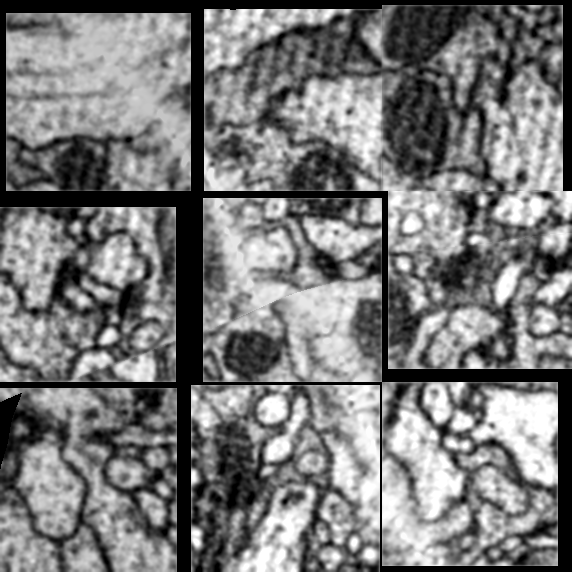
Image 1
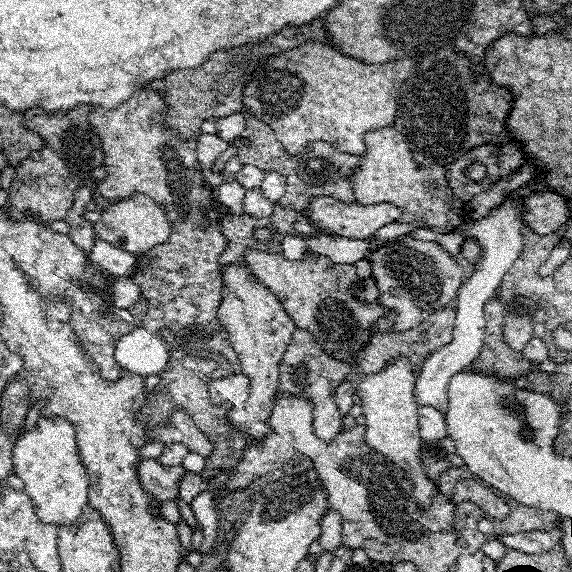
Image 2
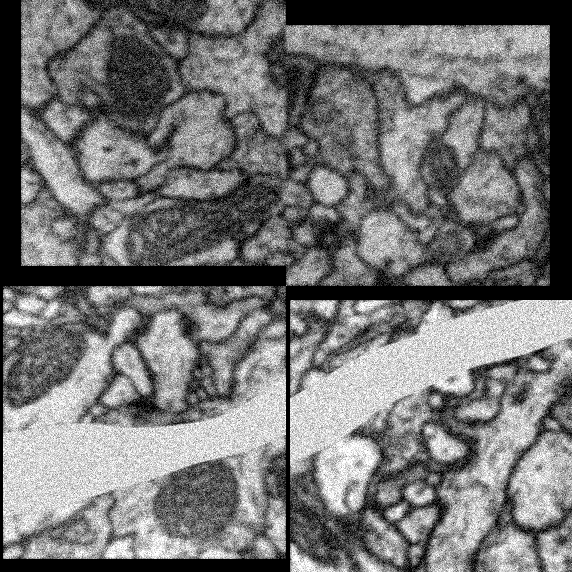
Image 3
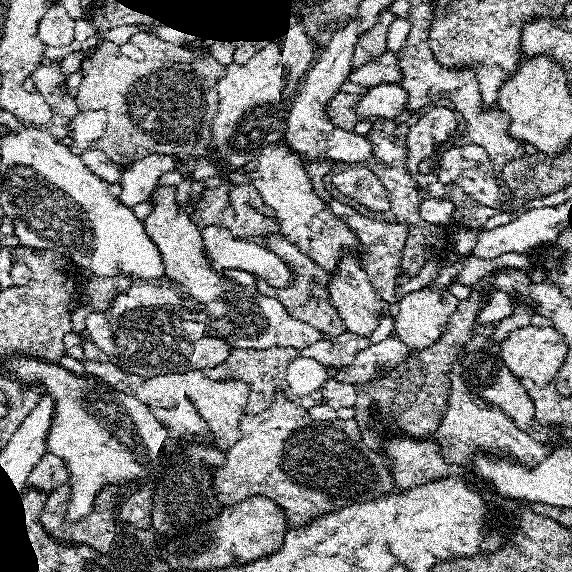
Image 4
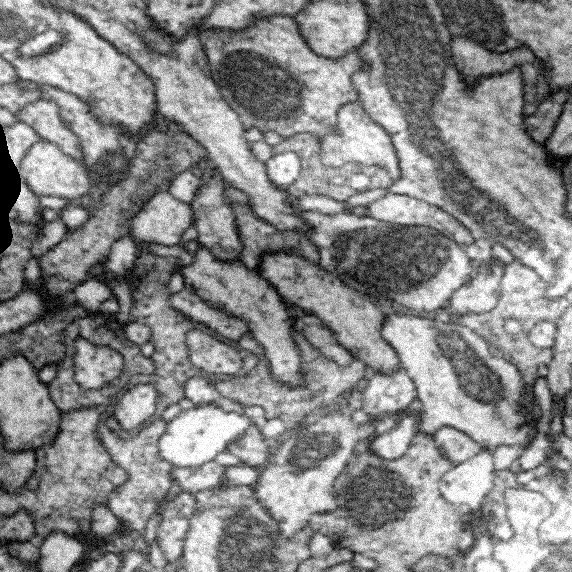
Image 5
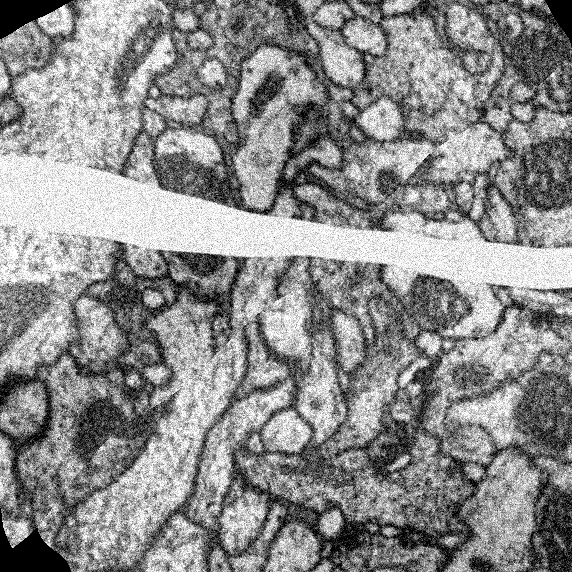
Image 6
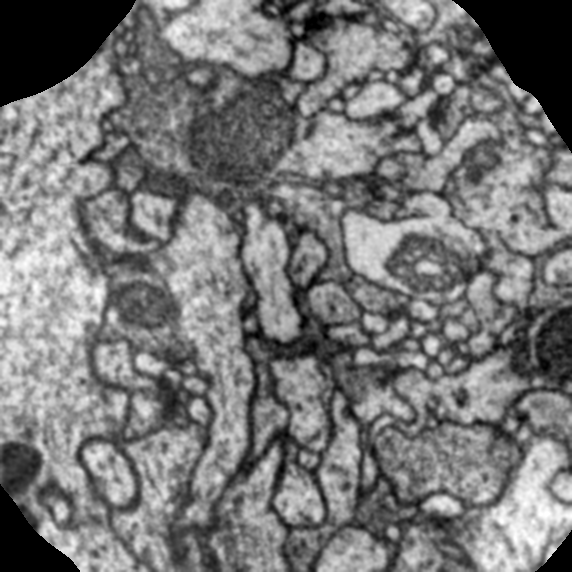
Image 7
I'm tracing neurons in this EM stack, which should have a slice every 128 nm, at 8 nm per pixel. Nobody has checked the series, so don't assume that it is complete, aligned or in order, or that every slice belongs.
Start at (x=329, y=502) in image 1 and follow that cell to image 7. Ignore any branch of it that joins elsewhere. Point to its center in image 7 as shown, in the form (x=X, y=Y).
(x=444, y=84)

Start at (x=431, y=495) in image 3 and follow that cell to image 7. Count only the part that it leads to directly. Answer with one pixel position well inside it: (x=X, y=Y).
(x=433, y=256)

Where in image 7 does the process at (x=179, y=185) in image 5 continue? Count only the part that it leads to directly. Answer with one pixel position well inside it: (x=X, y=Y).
(x=307, y=458)

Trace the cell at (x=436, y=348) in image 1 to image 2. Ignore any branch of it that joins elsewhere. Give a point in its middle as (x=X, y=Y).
(x=437, y=331)

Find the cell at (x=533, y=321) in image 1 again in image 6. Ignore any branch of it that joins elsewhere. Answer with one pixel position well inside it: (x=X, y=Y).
(x=199, y=39)

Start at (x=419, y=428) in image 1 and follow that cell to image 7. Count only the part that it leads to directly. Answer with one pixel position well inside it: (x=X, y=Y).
(x=304, y=380)

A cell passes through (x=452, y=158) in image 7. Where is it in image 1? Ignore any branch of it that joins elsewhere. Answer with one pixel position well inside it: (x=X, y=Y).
(x=128, y=473)

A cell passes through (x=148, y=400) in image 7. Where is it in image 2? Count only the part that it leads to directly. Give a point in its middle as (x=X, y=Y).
(x=390, y=175)

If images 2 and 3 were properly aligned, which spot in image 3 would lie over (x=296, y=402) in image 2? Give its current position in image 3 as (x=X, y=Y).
(x=256, y=377)

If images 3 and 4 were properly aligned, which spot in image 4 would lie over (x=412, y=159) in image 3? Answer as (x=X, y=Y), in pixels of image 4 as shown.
(x=460, y=382)

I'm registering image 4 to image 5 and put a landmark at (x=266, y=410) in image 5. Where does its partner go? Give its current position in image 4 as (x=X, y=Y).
(x=301, y=142)

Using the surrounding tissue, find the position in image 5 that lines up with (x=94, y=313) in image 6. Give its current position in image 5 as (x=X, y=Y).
(x=371, y=132)

